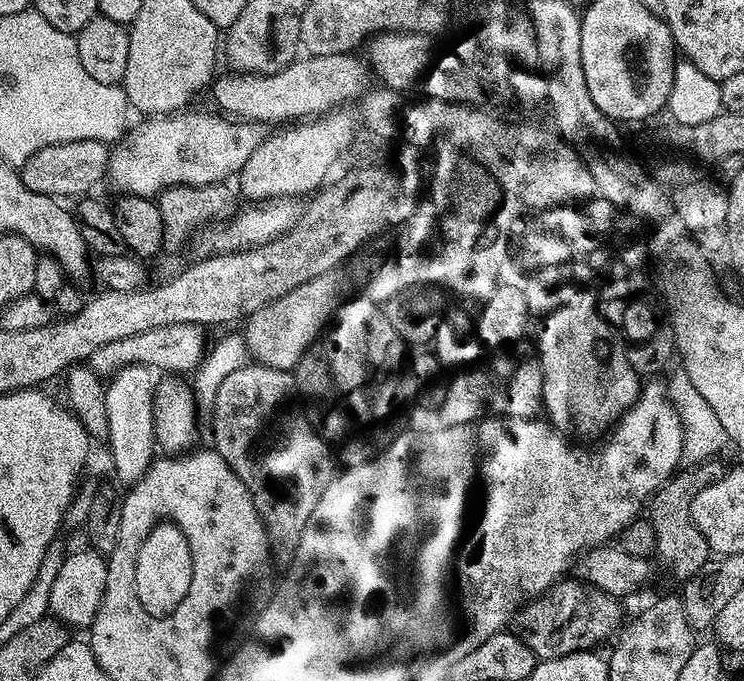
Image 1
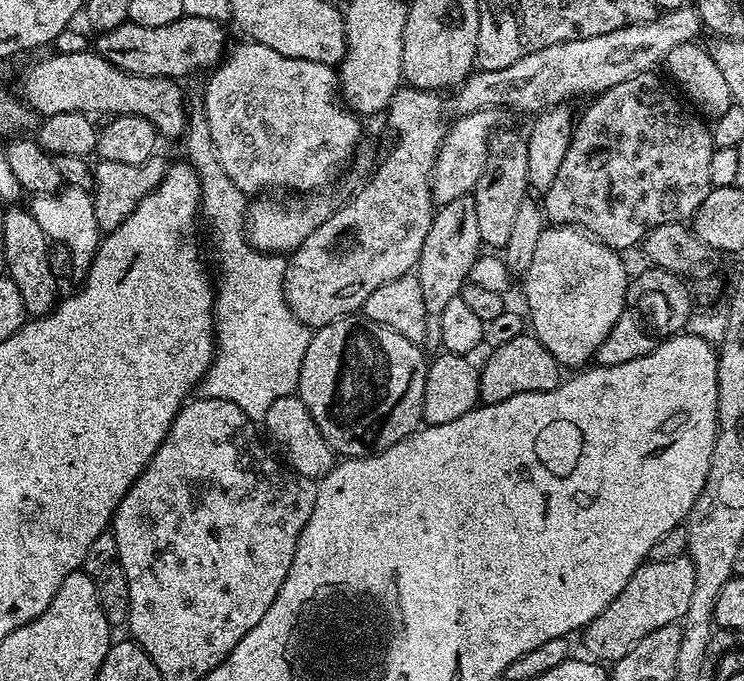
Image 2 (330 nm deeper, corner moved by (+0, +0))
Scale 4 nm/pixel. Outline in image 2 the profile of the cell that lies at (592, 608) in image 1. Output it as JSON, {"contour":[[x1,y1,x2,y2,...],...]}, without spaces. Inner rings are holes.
{"contour":[[691,555,670,558,670,562,654,562,649,559,641,564,639,570,626,582,626,586,582,629,584,648,589,657,596,662,614,662,626,658,646,634,662,630,662,626,683,621,690,610,690,598,694,598,696,589,696,562]]}

